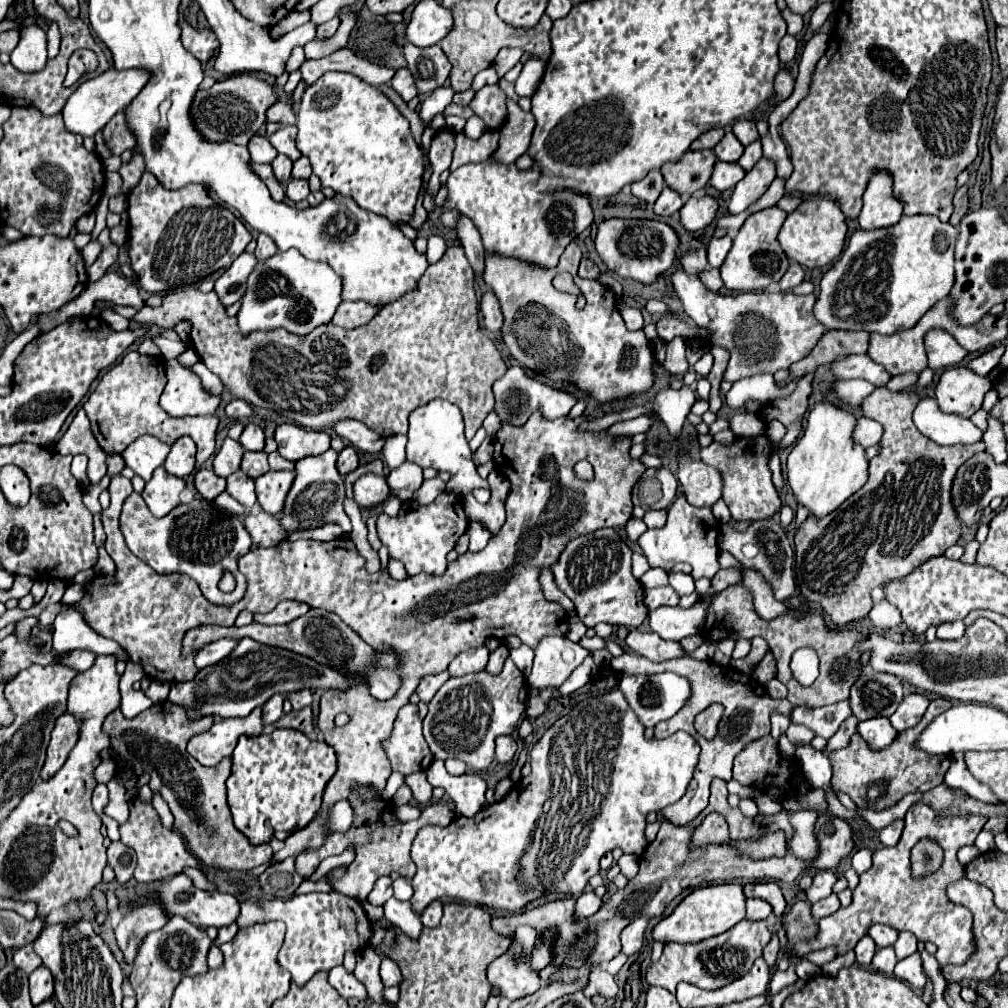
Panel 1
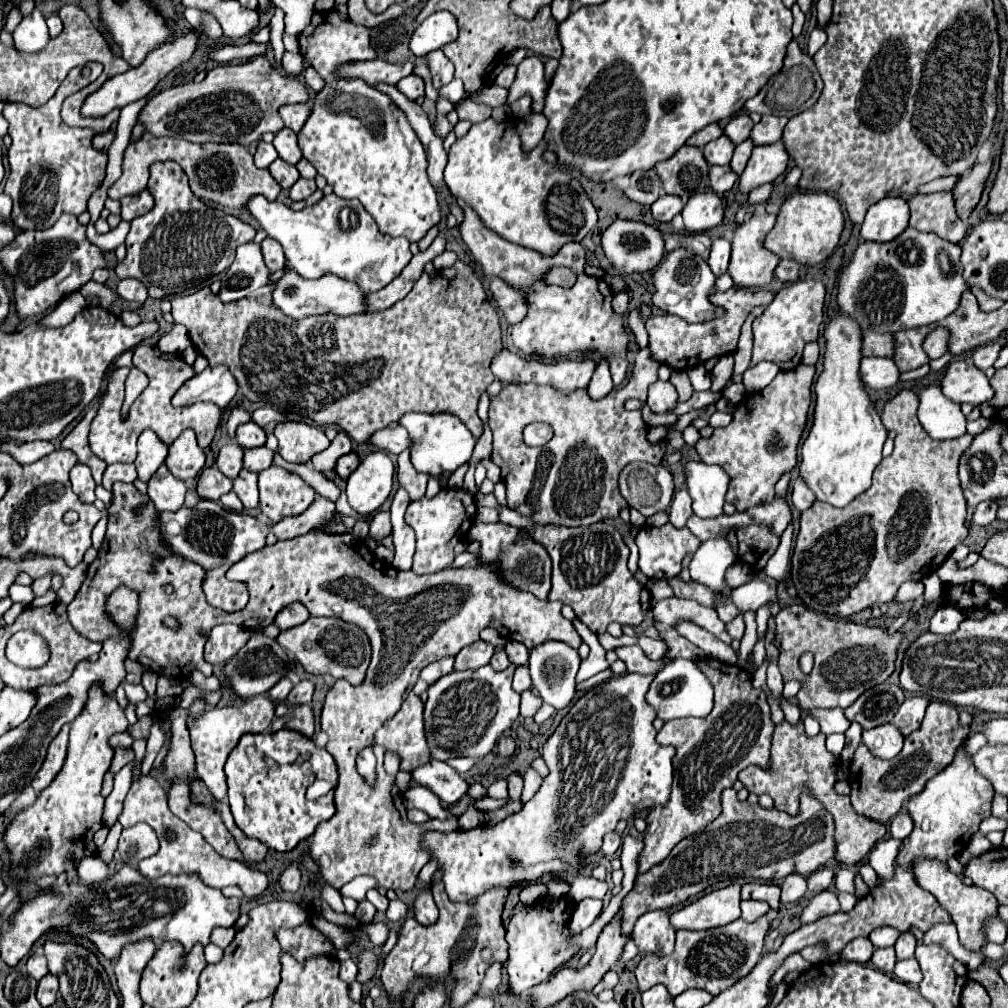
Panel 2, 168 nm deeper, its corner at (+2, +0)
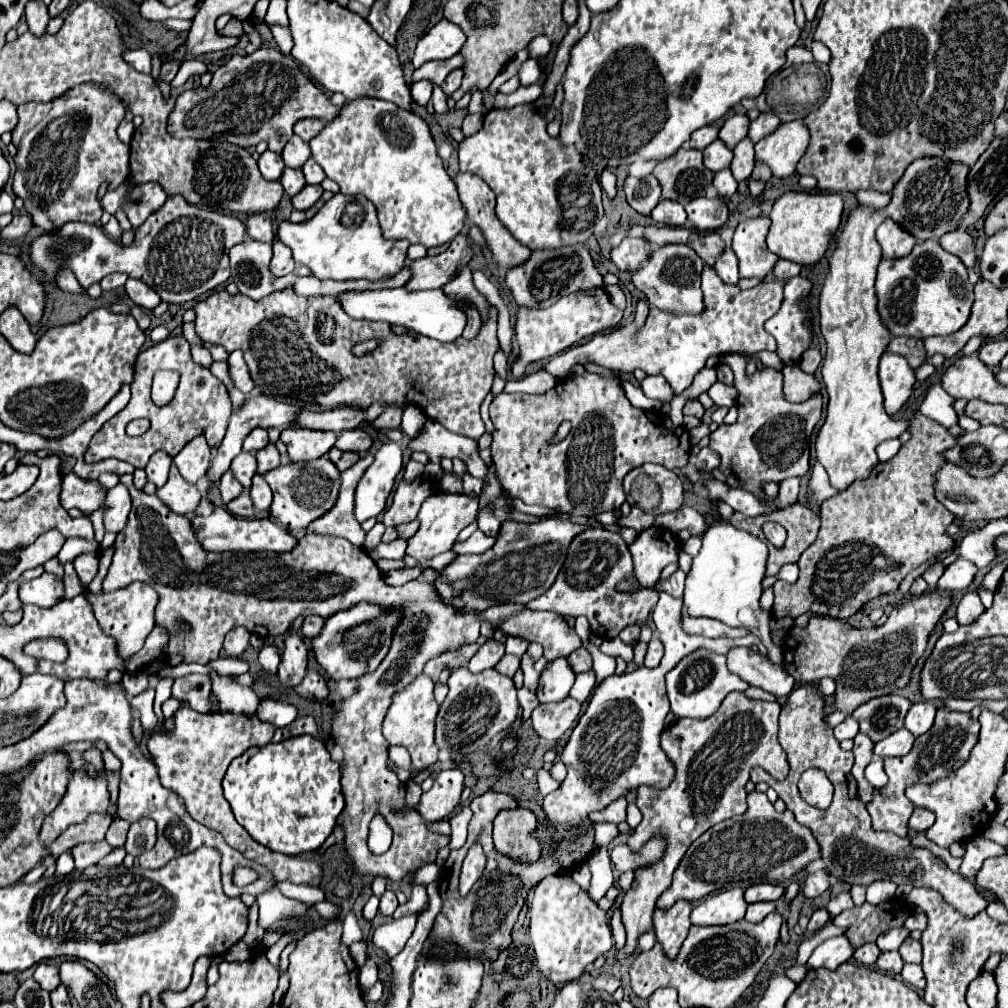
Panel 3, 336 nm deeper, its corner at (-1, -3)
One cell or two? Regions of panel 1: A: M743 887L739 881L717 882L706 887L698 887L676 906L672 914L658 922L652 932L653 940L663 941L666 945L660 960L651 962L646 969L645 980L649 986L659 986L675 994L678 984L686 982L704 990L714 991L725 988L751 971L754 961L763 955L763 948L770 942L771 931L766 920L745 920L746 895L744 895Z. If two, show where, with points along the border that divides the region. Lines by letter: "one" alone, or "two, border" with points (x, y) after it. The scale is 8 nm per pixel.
A: two, border (744, 919), (722, 933), (698, 941), (666, 943)

